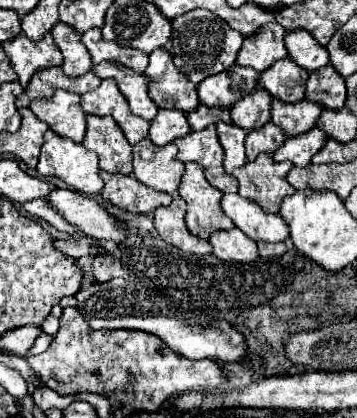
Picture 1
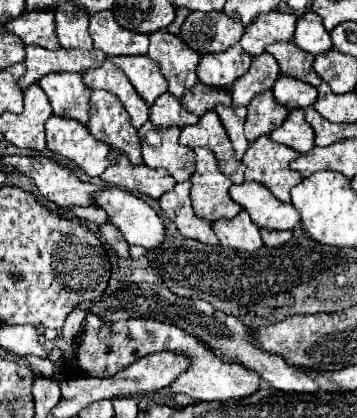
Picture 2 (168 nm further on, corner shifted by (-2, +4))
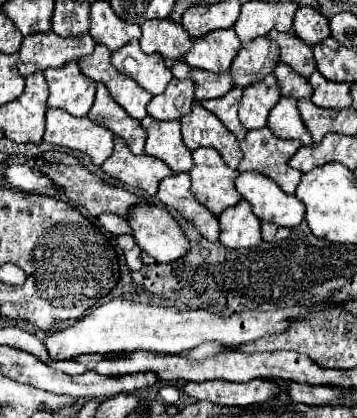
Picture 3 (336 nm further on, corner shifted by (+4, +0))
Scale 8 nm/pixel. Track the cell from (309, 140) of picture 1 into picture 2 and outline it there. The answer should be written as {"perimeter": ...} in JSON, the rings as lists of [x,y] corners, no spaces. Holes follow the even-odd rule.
{"perimeter":[[[292,110],[286,118],[286,122],[276,128],[270,138],[278,144],[290,146],[298,154],[306,154],[314,148],[314,130],[308,126],[304,118],[304,110]]]}

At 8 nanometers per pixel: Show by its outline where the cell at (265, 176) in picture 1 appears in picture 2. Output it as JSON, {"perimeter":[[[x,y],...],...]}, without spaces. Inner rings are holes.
{"perimeter":[[[262,136],[250,144],[242,158],[242,164],[246,164],[244,178],[264,184],[280,202],[290,202],[290,190],[302,182],[302,176],[288,166],[296,156],[296,150]]]}

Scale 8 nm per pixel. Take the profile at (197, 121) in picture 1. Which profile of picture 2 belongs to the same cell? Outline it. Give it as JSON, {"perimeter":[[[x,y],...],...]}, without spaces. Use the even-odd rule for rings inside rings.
{"perimeter":[[[196,84],[194,88],[186,90],[182,104],[196,116],[204,116],[208,110],[214,110],[218,104],[232,104],[232,96],[228,90],[216,90],[202,84]]]}

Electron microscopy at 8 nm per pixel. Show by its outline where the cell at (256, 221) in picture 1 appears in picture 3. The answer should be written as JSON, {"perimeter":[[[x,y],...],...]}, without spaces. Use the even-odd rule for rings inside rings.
{"perimeter":[[[256,170],[242,172],[236,178],[236,190],[252,204],[254,214],[262,222],[294,228],[304,220],[306,206],[302,206],[294,194],[278,190],[276,182],[270,182],[270,178]]]}

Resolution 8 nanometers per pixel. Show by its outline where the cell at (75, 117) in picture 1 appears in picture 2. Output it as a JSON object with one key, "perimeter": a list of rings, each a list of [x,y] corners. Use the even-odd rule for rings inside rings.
{"perimeter":[[[48,74],[44,76],[40,82],[40,88],[46,92],[50,104],[52,104],[52,110],[56,116],[60,118],[72,118],[72,120],[78,120],[80,124],[86,124],[88,118],[90,118],[90,106],[88,106],[88,100],[90,100],[90,88],[84,86],[82,82],[82,74]]]}

